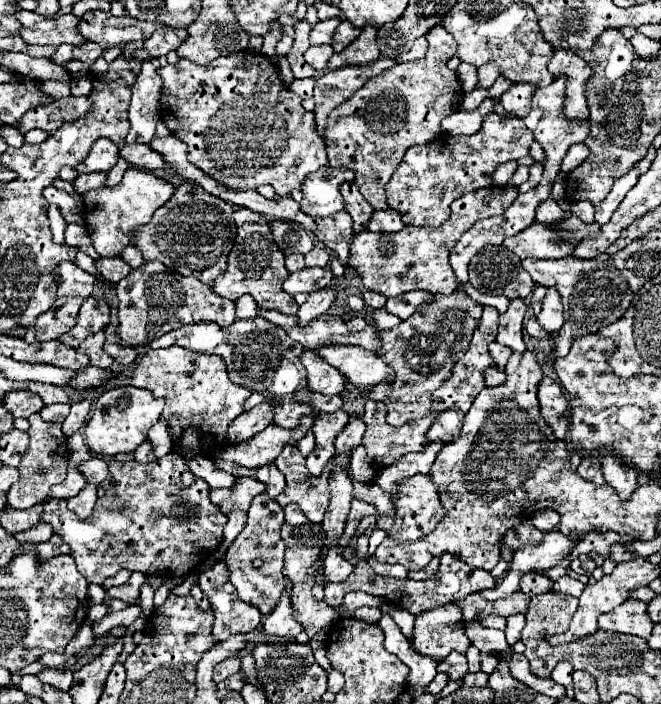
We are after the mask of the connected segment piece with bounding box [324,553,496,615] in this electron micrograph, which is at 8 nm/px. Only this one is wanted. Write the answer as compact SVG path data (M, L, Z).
M444 553L440 557L440 569L436 573L436 577L428 579L428 581L412 581L412 579L392 579L392 577L380 577L378 573L374 573L374 569L370 565L366 565L366 561L360 561L354 571L348 575L348 579L344 579L342 583L326 583L324 585L324 593L326 593L326 603L336 607L342 605L342 597L350 591L364 591L370 595L378 595L382 599L386 599L388 603L394 603L400 609L410 611L412 615L420 615L422 611L428 611L432 607L444 605L444 603L452 603L458 599L464 599L466 595L478 591L478 589L492 589L496 585L496 579L488 573L488 571L478 571L468 567L464 561L458 561L458 557Z

